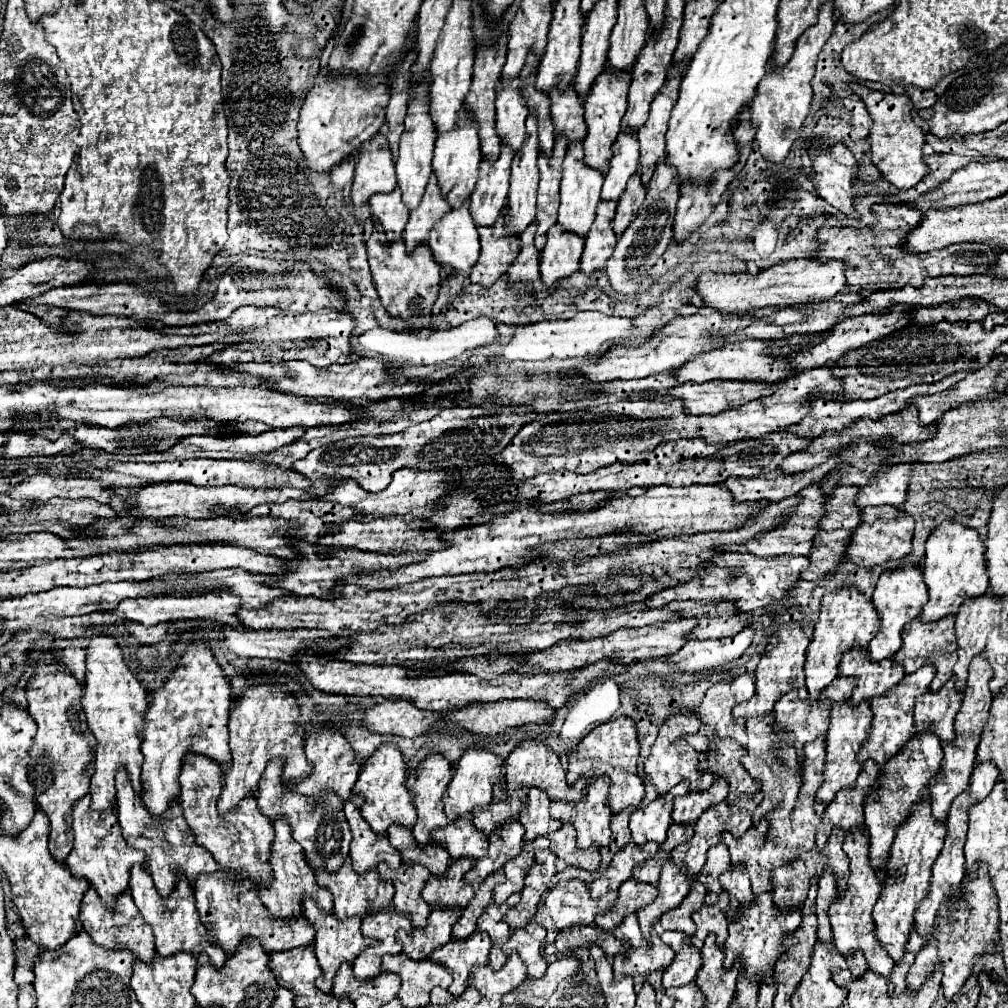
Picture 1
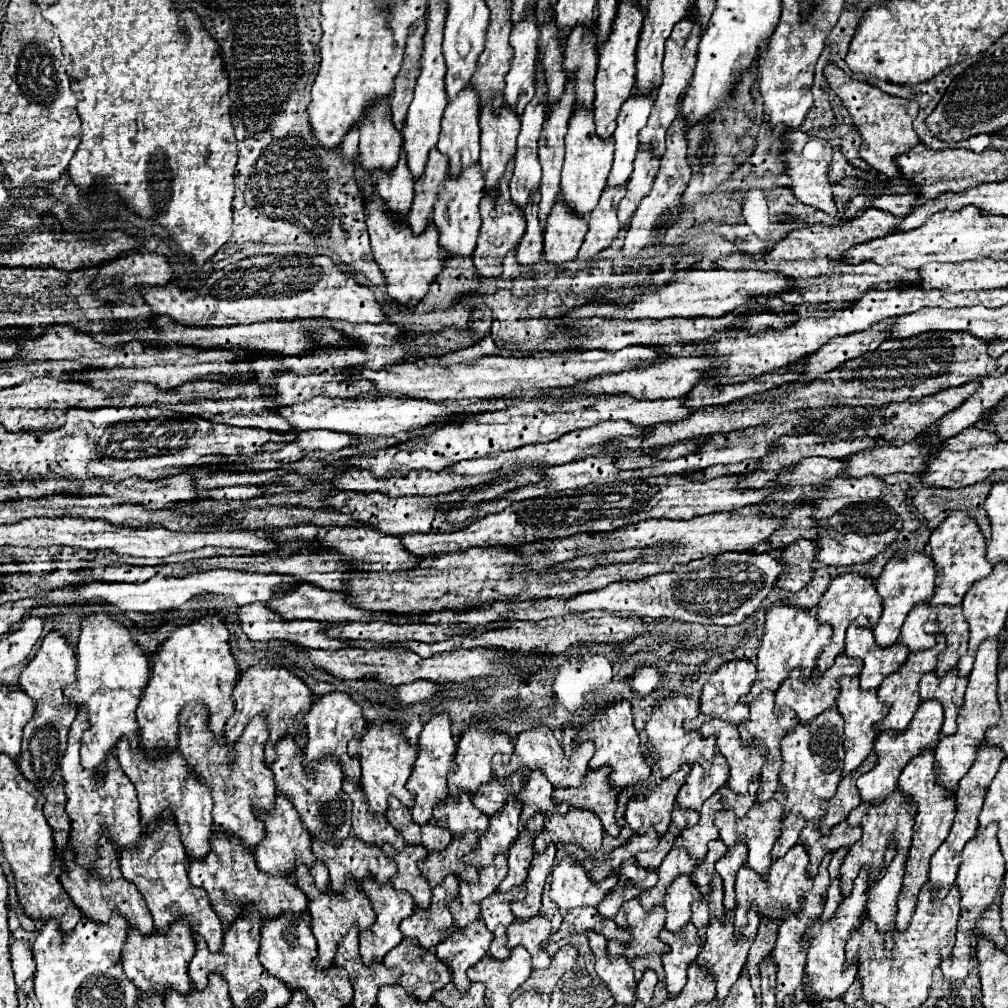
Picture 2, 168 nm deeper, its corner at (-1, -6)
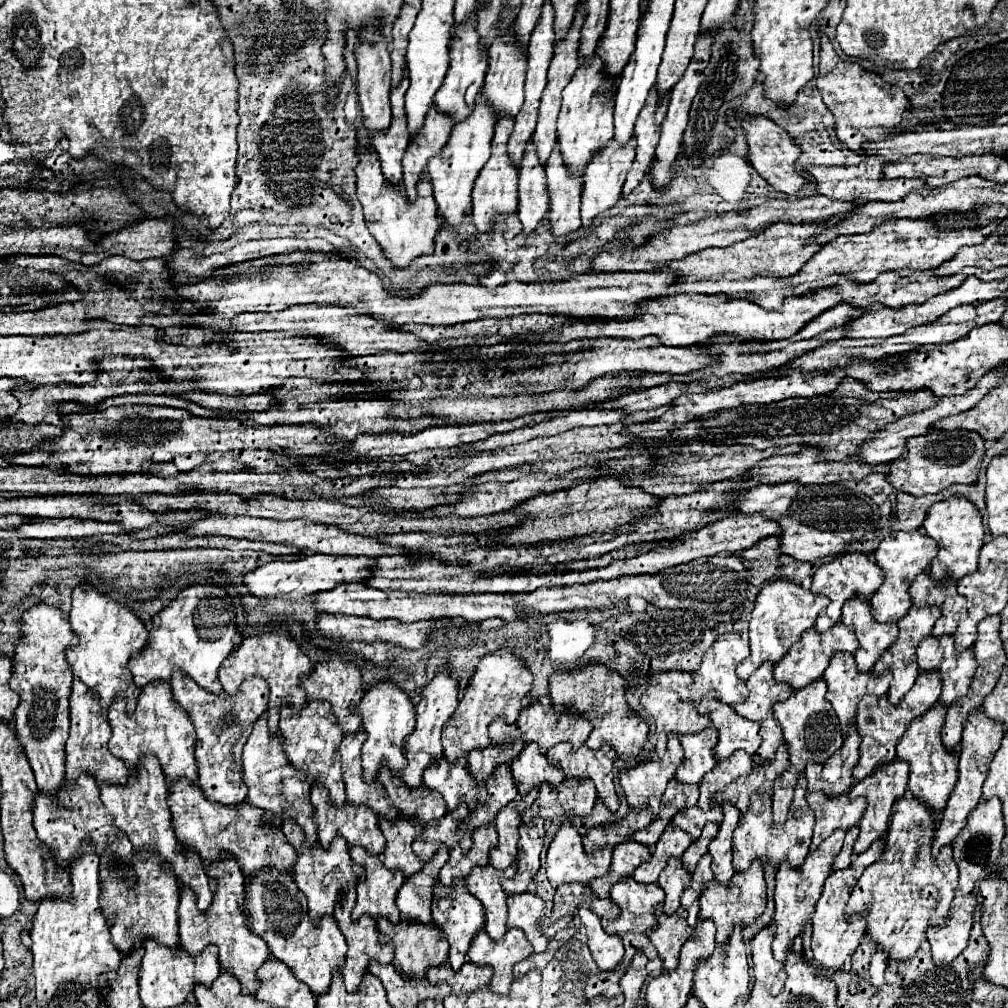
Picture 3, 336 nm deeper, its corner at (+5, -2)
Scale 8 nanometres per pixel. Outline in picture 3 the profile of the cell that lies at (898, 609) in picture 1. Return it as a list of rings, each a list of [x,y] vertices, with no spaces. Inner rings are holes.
[[[897,531],[897,533],[891,533],[887,535],[879,547],[875,549],[873,557],[875,557],[875,563],[883,569],[885,573],[885,581],[883,585],[879,587],[879,591],[875,591],[875,595],[871,597],[871,605],[873,605],[873,617],[881,623],[889,623],[889,621],[899,621],[907,611],[909,607],[913,605],[911,599],[909,599],[909,587],[913,583],[913,579],[927,571],[933,557],[937,555],[937,543],[933,539],[929,539],[925,535],[925,531],[911,531],[911,533],[903,533],[903,531]]]

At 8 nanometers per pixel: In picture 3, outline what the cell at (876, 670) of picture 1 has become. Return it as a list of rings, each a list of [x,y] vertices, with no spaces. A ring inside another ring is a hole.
[[[853,597],[843,607],[841,621],[845,625],[853,625],[859,647],[853,653],[857,667],[861,671],[869,671],[879,655],[897,639],[897,625],[895,623],[877,623],[871,615],[869,599]]]

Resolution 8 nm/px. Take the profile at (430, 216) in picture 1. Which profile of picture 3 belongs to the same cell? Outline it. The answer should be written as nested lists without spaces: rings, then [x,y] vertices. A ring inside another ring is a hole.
[[[429,107],[429,115],[425,115],[425,127],[421,127],[421,135],[409,143],[403,159],[403,185],[411,201],[415,199],[419,175],[427,167],[429,159],[443,149],[451,127],[453,119],[449,119],[449,115],[441,115],[437,107]]]

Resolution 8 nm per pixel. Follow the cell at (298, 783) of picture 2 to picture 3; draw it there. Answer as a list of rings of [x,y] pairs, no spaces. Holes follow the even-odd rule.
[[[285,703],[285,707],[281,707],[279,733],[283,737],[283,749],[291,765],[305,771],[311,781],[323,783],[331,793],[331,803],[335,807],[343,807],[345,783],[341,783],[341,753],[339,753],[343,731],[333,711],[329,711],[329,703],[307,703],[301,709],[295,709],[289,703]]]

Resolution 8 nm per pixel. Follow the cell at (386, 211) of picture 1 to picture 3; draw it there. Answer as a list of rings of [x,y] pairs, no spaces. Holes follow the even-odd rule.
[[[405,69],[405,75],[397,87],[391,87],[391,125],[385,135],[373,135],[371,145],[377,151],[381,159],[381,169],[387,181],[393,185],[403,183],[403,153],[409,145],[409,131],[405,131],[405,91],[409,87],[409,75]]]

